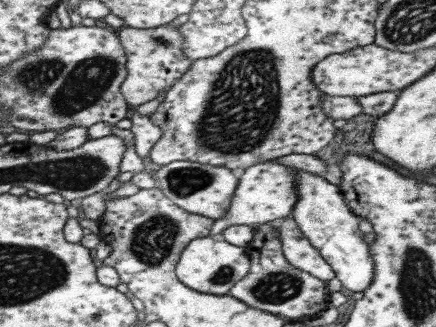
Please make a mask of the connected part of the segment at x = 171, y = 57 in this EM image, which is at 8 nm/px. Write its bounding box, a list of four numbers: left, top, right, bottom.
[117,25,194,106]

